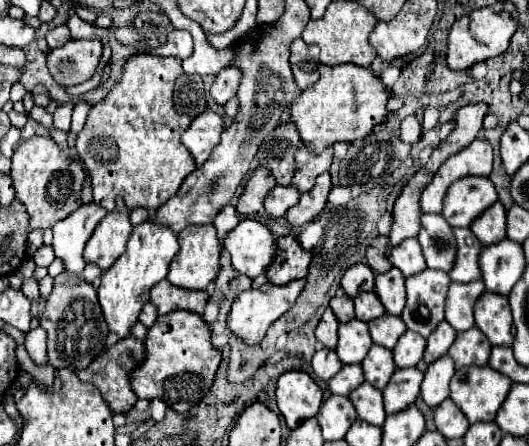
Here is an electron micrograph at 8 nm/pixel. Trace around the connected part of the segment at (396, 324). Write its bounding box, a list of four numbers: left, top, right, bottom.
[368,314,406,350]

